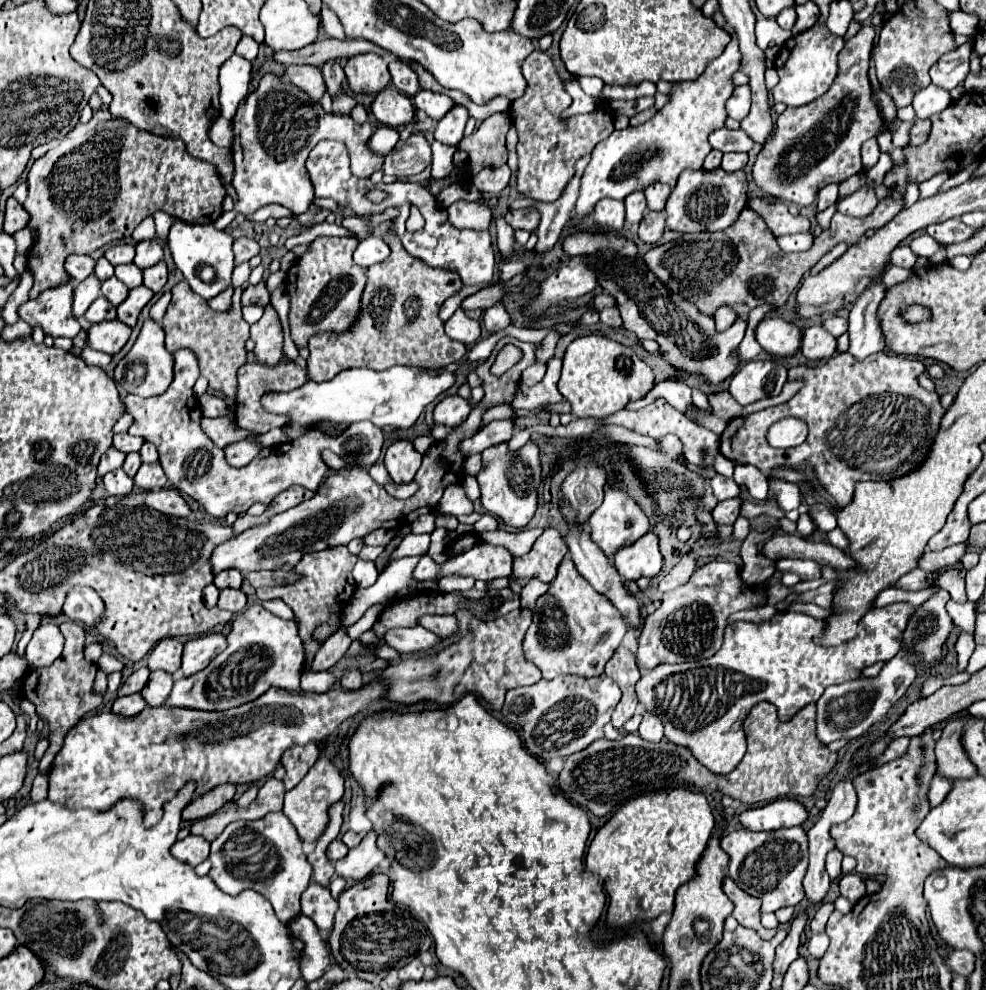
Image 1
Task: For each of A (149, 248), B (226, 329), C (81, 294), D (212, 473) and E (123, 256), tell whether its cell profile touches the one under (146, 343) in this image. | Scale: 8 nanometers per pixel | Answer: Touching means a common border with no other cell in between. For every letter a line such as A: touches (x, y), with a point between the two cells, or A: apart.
A: apart
B: touches (164, 339)
C: apart
D: touches (160, 393)
E: apart

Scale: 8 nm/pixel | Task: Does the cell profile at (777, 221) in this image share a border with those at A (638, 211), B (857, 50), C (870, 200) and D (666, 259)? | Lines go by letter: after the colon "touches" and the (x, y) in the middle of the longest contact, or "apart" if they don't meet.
A: apart
B: touches (781, 201)
C: apart
D: touches (763, 220)

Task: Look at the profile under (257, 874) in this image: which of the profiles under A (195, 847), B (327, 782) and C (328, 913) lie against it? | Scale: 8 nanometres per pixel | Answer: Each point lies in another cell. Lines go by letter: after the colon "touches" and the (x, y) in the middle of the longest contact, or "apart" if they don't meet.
A: touches (209, 850)
B: touches (293, 825)
C: touches (301, 896)

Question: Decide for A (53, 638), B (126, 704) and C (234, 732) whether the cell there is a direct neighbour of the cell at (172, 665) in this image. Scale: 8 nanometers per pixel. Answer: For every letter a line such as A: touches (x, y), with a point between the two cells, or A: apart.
A: apart
B: apart
C: apart

